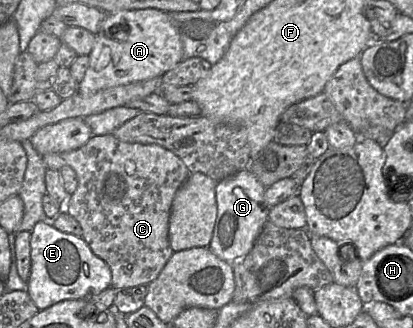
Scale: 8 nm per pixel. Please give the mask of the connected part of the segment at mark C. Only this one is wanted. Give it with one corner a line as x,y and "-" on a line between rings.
112,134
92,136
75,150
45,154
42,160
47,169
59,171
69,166
75,171
77,187
68,196
65,211
79,223
81,237
92,252
109,266
112,274
110,287
118,291
148,285
156,279
174,252
169,244
169,216
173,198
190,174
183,161
159,145
126,143

